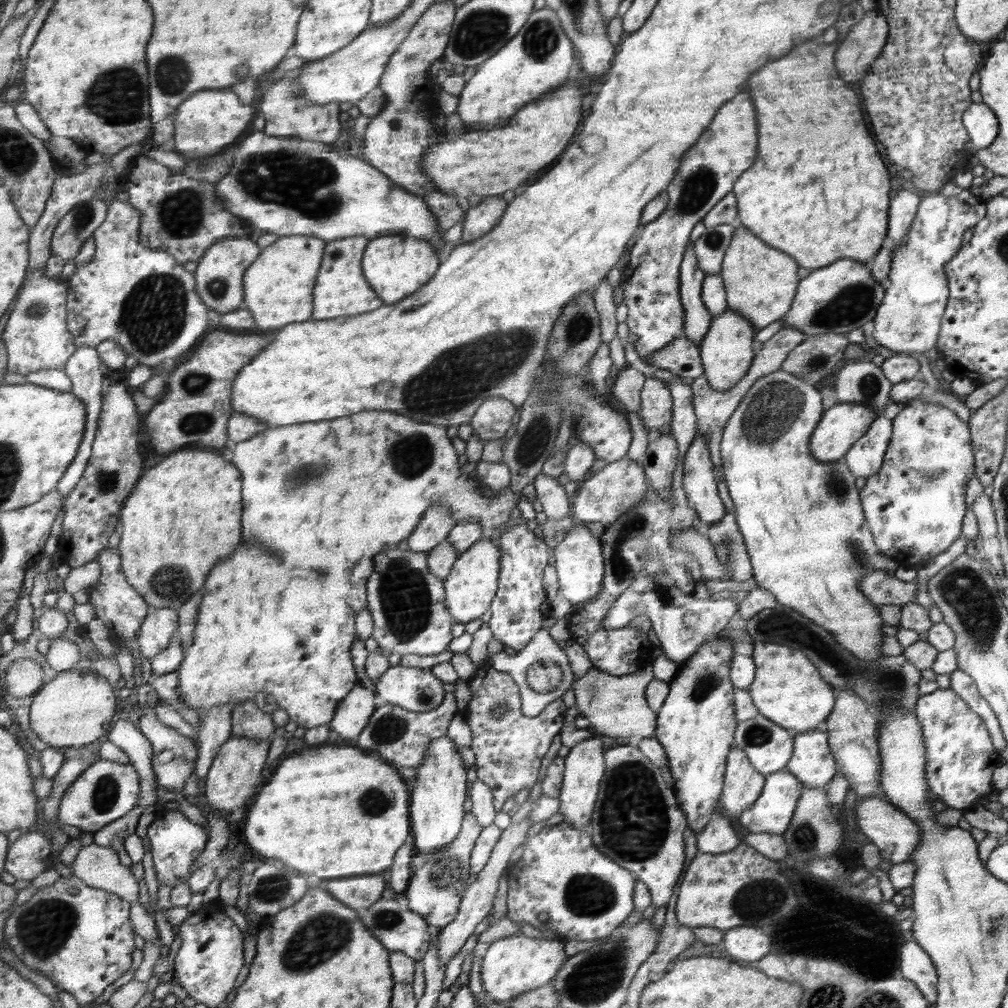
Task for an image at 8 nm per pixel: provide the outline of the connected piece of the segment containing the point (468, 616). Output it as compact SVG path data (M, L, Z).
M480 540L454 562L450 574L444 578L444 584L447 591L445 601L456 623L466 624L478 620L490 608L498 588L501 555L498 544L491 540Z

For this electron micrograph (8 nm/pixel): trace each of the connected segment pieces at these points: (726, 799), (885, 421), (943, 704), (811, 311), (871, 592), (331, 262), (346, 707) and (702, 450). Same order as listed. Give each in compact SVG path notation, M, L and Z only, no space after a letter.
M734 747L727 757L726 781L720 795L720 813L740 816L754 806L766 786L766 776L748 761L747 753Z
M878 415L866 434L843 456L854 477L868 478L880 470L892 431L892 420Z
M950 687L939 688L934 692L921 695L915 704L915 715L923 727L923 741L927 747L927 783L929 789L940 797L948 807L966 808L982 794L990 792L992 788L992 772L1001 764L996 764L1000 754L996 752L987 726L981 716L978 716Z
M844 257L827 267L811 271L799 284L790 310L783 316L783 326L795 328L807 336L819 334L847 335L875 317L885 289L876 283L868 264Z
M882 569L867 572L859 582L859 588L875 605L895 604L904 606L912 602L917 593L914 581L905 582L888 576Z
M356 235L346 239L328 241L328 256L323 256L324 268L319 268L320 284L316 287L316 316L314 320L338 319L338 316L351 317L364 315L384 306L376 291L363 274L363 254L369 238Z
M361 684L356 685L352 689L352 696L348 696L344 704L340 704L336 720L332 720L328 725L342 738L354 738L362 734L377 706L375 692Z
M698 435L688 447L687 456L683 460L683 488L703 527L718 524L727 516L715 474L707 440Z

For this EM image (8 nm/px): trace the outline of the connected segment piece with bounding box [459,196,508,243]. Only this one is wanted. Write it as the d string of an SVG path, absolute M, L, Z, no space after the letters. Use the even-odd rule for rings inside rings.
M488 196L465 212L462 237L459 243L467 243L491 231L503 218L508 202L502 196Z

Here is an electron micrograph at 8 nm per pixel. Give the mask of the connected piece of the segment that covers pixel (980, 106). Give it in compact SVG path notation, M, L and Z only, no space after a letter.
M972 103L972 112L964 116L963 125L972 132L975 150L991 147L999 135L999 119L995 111L984 103Z

